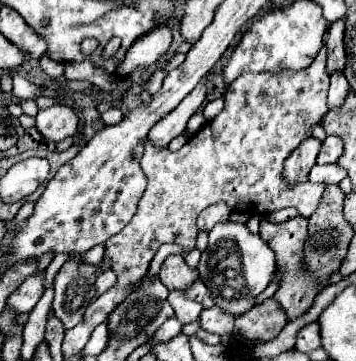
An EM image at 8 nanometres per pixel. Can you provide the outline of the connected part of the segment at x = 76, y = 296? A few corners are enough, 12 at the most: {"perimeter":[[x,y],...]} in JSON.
{"perimeter":[[67,260],[55,276],[53,312],[65,330],[95,296],[95,266]]}

